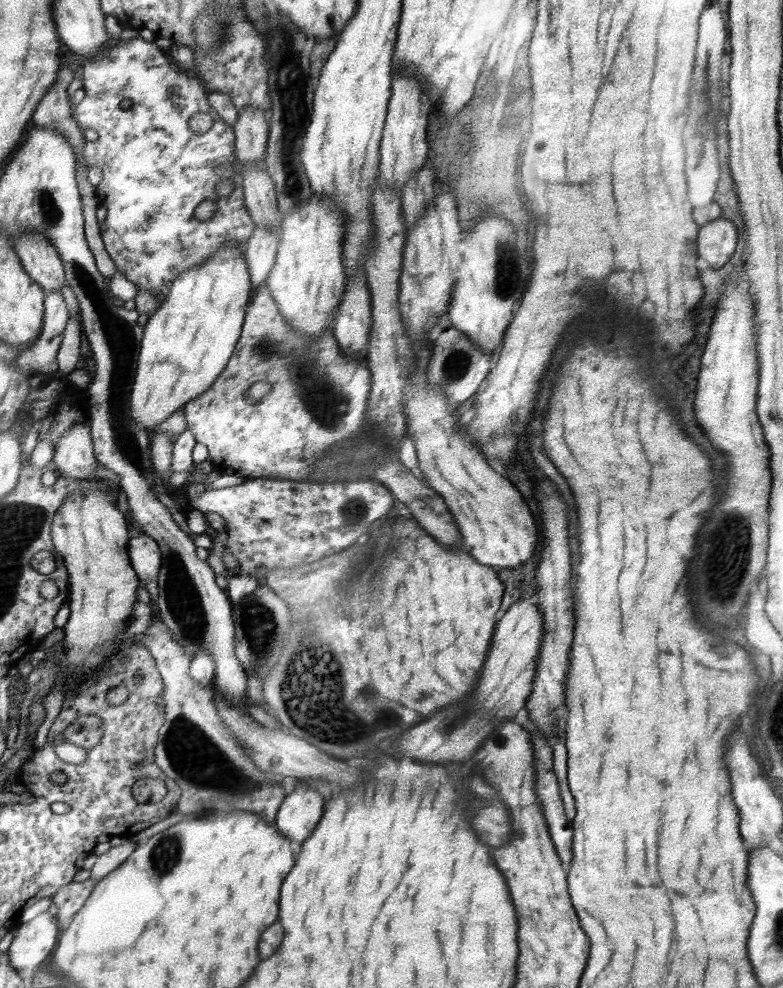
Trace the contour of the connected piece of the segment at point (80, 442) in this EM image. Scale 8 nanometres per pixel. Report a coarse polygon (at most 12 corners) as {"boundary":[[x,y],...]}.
{"boundary":[[74,423],[52,461],[67,477],[120,482],[93,454],[89,423]]}

